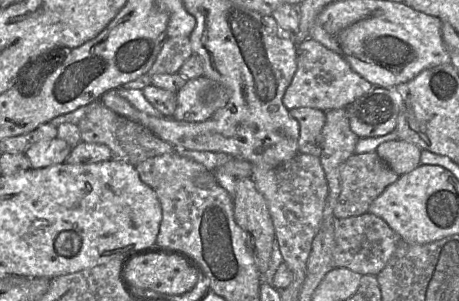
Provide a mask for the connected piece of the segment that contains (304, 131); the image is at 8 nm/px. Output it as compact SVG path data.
M310 107L289 110L291 117L299 123L298 151L319 157L323 148L322 129L325 112Z

